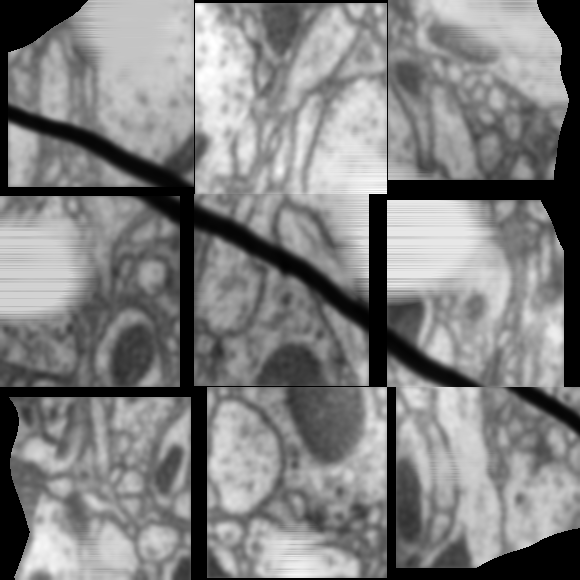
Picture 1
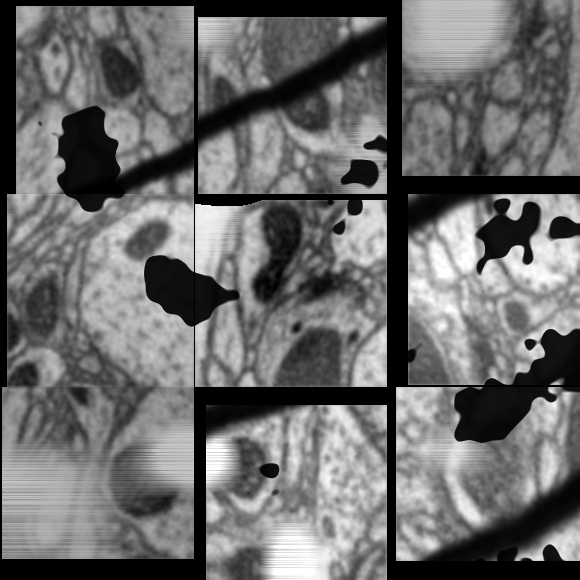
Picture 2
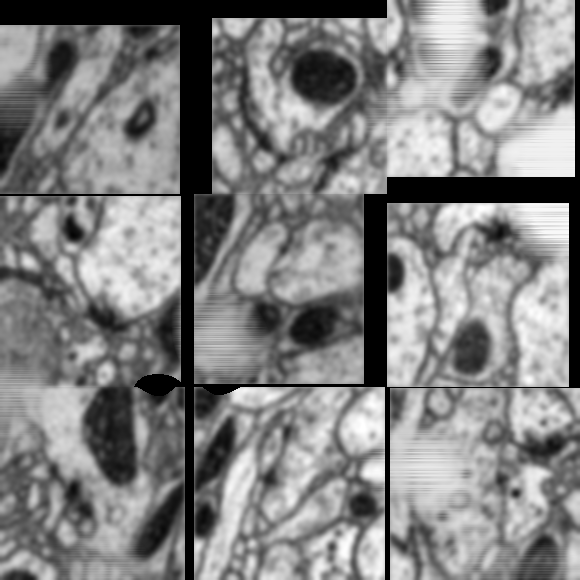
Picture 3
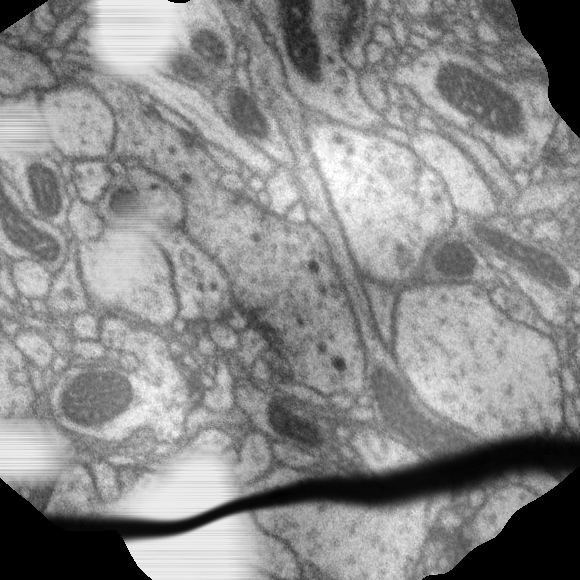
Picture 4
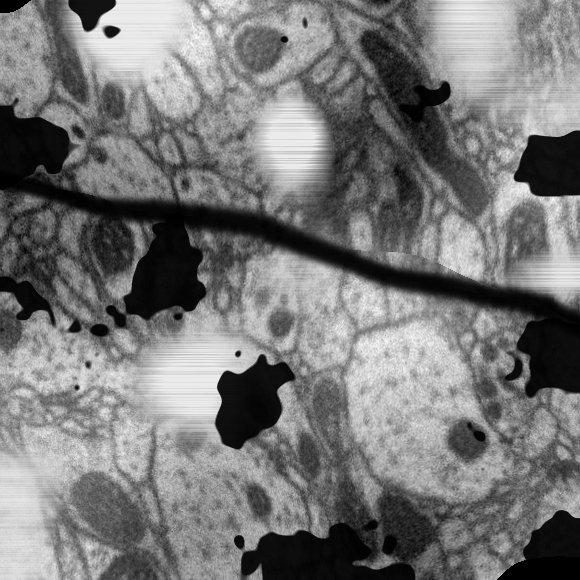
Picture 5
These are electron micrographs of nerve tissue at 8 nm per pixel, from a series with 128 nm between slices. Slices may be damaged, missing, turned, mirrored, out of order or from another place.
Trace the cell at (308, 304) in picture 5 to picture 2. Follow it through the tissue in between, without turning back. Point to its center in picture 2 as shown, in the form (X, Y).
(308, 344)

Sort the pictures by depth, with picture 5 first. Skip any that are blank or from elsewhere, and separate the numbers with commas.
5, 3, 4, 1, 2

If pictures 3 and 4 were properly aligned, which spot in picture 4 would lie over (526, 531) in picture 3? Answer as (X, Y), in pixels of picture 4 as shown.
(288, 393)

